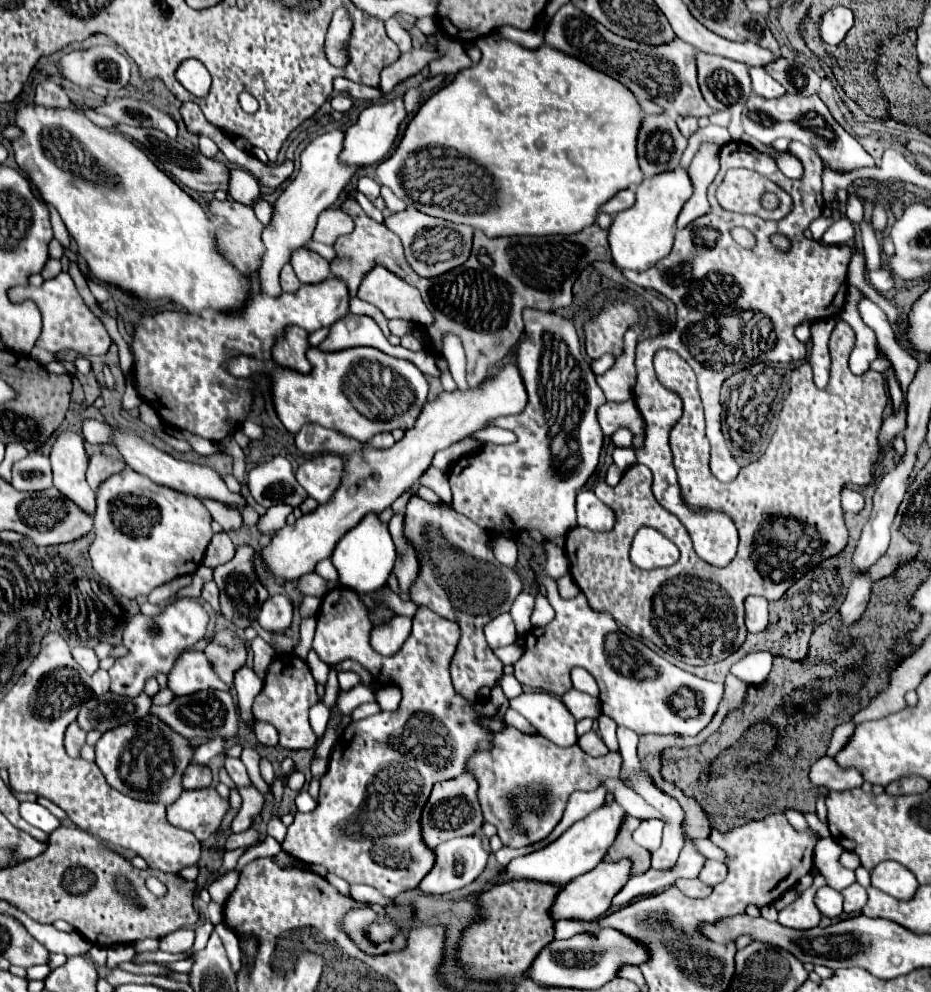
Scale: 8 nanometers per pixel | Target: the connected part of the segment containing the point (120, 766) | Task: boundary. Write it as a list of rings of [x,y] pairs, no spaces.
[[[147,713],[137,721],[129,721],[129,725],[119,725],[105,731],[95,743],[95,763],[111,787],[133,799],[151,803],[159,801],[165,807],[183,793],[181,779],[193,755],[195,751],[191,741],[159,721],[159,717],[153,713]]]

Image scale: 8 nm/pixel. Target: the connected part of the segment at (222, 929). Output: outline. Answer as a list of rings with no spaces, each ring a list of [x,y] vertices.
[[[223,921],[214,926],[214,931],[220,936],[227,956],[231,962],[232,969],[235,971],[235,974],[237,974],[241,968],[241,953],[238,937],[224,924]]]

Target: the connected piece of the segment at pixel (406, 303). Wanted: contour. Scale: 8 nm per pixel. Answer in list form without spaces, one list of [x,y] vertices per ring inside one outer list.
[[[381,265],[373,267],[369,275],[363,277],[357,297],[377,305],[388,320],[405,319],[420,325],[434,322],[433,313],[419,290]]]

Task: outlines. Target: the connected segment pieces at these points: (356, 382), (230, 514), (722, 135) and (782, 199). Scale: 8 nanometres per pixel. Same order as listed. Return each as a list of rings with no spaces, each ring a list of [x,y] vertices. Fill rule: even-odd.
[[[319,347],[307,351],[311,373],[299,373],[277,365],[275,361],[261,361],[249,355],[227,359],[229,375],[243,379],[255,373],[267,373],[271,379],[273,407],[289,433],[297,433],[307,423],[317,423],[341,431],[361,443],[369,443],[373,435],[393,429],[409,429],[415,425],[423,405],[427,403],[425,375],[405,359],[391,357],[375,347],[355,347],[335,353],[325,353]]]
[[[203,501],[203,505],[209,509],[211,517],[223,527],[223,531],[235,531],[241,527],[241,515],[237,515],[237,509],[227,509],[227,505],[217,505],[215,501]]]
[[[708,125],[704,128],[700,128],[688,139],[688,146],[684,151],[680,165],[683,169],[687,169],[691,164],[691,161],[700,148],[703,141],[716,143],[719,146],[723,146],[731,141],[729,132],[726,128],[716,125]]]
[[[749,169],[727,171],[723,183],[717,189],[717,199],[729,211],[749,213],[749,215],[757,215],[763,219],[785,217],[791,209],[791,197],[781,187],[777,187],[773,181],[767,181],[765,177],[761,177],[759,173],[749,171]],[[765,193],[777,195],[777,199],[779,199],[777,209],[769,211],[761,205],[761,197]]]

